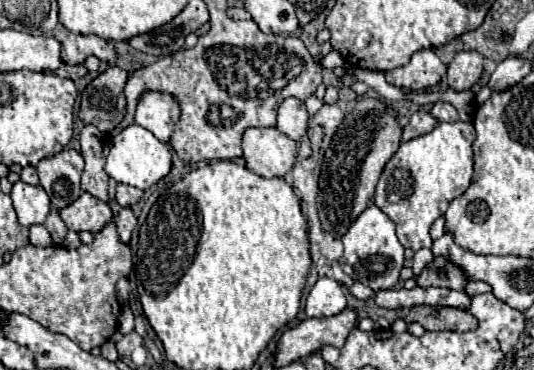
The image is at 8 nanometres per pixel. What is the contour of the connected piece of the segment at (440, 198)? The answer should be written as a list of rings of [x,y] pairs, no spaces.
[[[438,123],[434,131],[400,143],[400,149],[386,163],[374,191],[374,203],[396,223],[396,233],[404,247],[418,251],[432,245],[428,235],[432,223],[446,213],[452,199],[470,187],[474,141],[476,133],[472,123]]]

